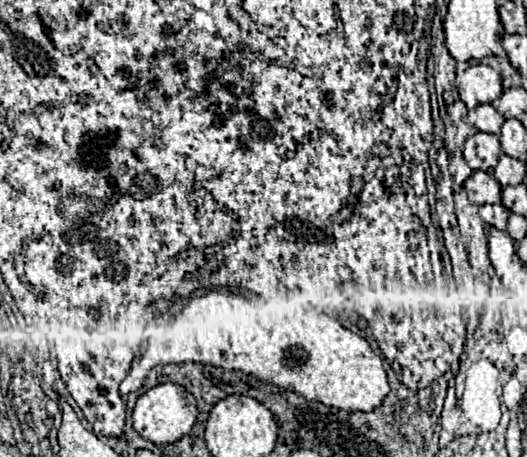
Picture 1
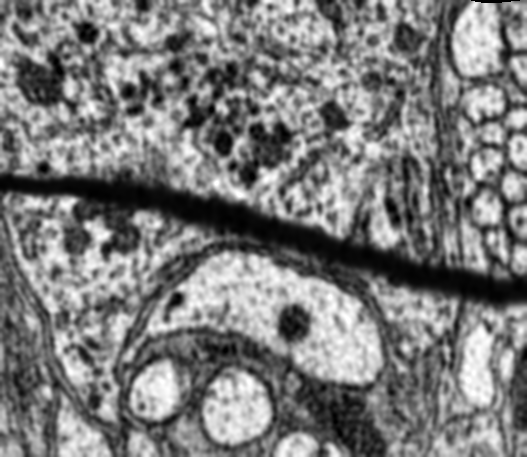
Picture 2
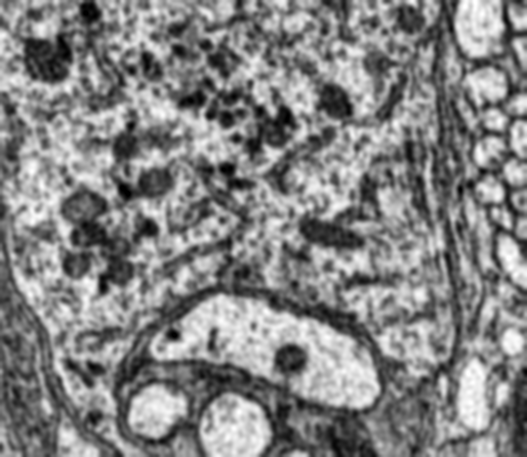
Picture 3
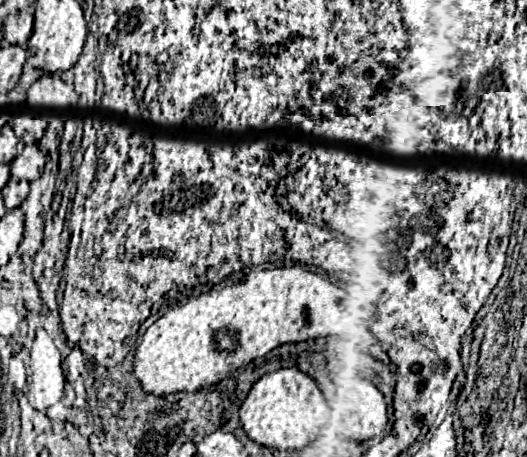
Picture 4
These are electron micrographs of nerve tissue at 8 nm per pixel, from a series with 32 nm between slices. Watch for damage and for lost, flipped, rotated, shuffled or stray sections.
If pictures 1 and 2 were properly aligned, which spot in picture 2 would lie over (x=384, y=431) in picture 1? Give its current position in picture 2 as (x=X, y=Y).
(x=380, y=411)

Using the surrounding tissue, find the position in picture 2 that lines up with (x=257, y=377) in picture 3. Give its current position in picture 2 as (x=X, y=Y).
(x=261, y=345)

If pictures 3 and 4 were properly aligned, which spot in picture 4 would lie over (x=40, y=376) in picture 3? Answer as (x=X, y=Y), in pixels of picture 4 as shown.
(x=473, y=378)

